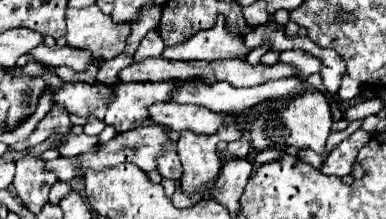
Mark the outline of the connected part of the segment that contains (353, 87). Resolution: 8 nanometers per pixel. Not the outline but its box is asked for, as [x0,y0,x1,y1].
[337,75,361,101]

